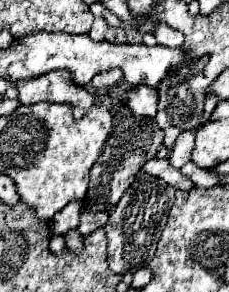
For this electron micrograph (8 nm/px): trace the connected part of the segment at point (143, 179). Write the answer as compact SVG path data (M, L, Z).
M139 171L135 175L135 181L129 185L121 201L117 203L115 211L109 215L109 221L105 225L107 231L107 253L109 253L109 269L113 273L135 273L137 269L143 269L149 265L149 261L155 255L157 241L161 237L161 231L165 229L169 209L175 201L175 189L169 183L163 183L161 179L153 179L153 175L145 175Z

